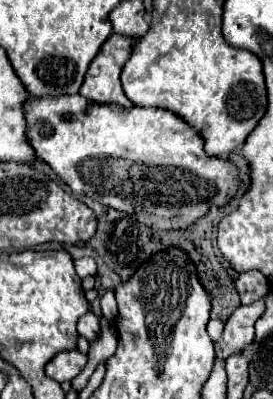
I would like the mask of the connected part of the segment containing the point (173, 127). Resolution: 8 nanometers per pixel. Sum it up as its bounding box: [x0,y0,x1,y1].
[26,95,240,231]

